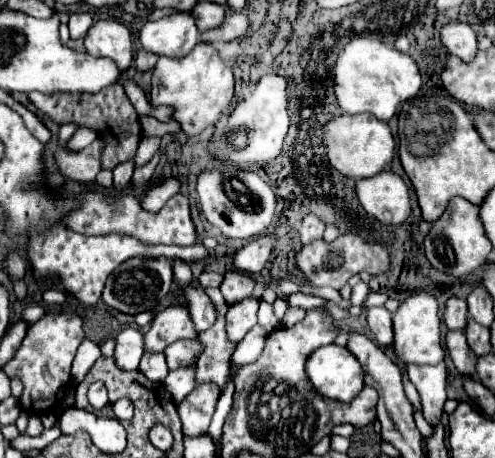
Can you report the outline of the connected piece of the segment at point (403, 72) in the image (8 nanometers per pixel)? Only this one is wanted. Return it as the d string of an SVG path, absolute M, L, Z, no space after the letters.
M353 38L337 58L335 94L347 114L375 114L379 120L391 120L399 106L421 90L421 72L409 54L403 54L375 38Z

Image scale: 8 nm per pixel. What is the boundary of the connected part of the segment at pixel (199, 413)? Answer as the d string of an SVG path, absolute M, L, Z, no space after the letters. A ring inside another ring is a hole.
M207 384L207 386L197 386L181 404L177 404L183 422L183 434L187 438L207 434L217 400L219 400L219 390Z

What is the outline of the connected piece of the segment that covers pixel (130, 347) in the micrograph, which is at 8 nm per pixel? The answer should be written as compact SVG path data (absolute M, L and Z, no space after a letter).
M127 328L117 336L115 362L123 370L137 370L143 356L143 334L137 328Z

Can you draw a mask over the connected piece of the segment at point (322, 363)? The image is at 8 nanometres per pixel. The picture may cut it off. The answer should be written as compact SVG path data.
M337 344L321 346L309 356L307 376L319 394L341 402L353 400L365 386L359 360Z

